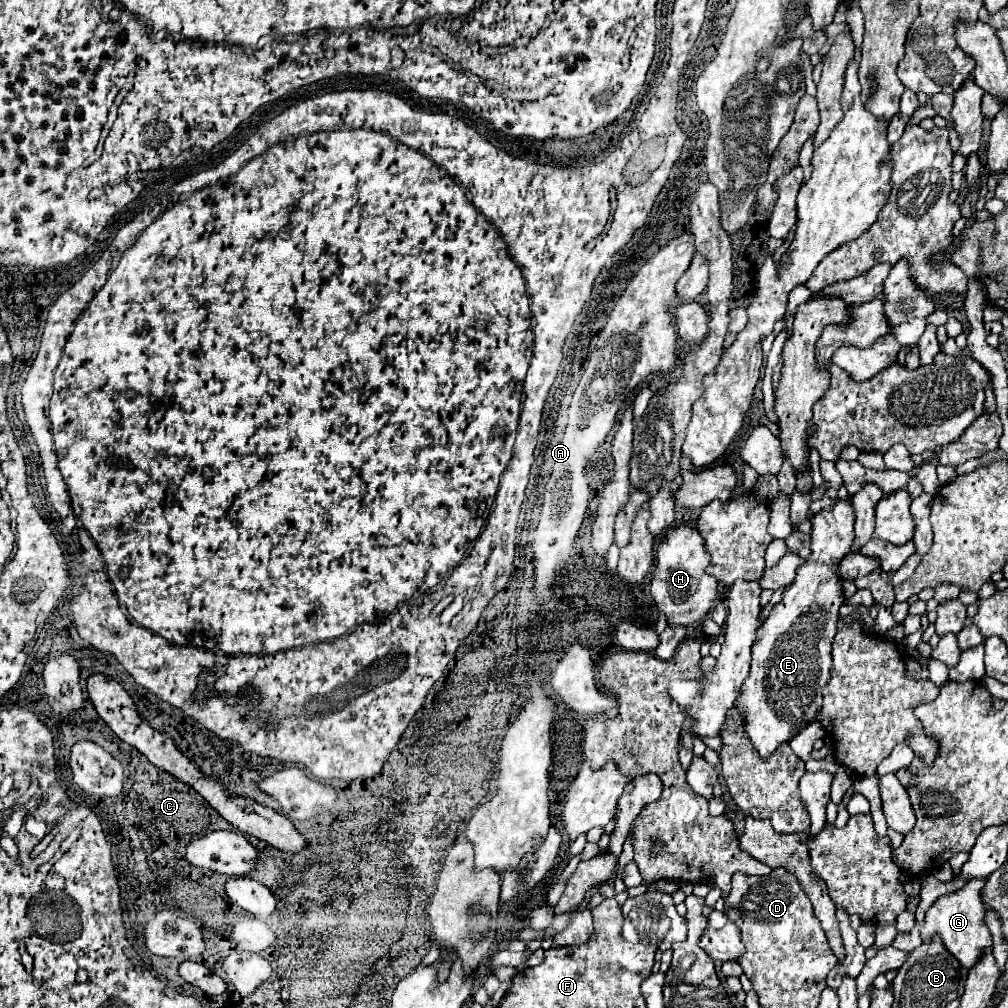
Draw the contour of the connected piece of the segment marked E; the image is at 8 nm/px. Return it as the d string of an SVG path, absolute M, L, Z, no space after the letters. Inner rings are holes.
M836 500L832 510L822 510L812 518L812 554L806 562L796 570L796 580L792 586L784 590L782 602L778 602L766 622L758 628L758 640L752 646L752 664L750 674L744 680L744 688L740 700L736 702L742 718L744 730L752 744L756 746L762 758L770 758L774 750L790 742L808 722L808 718L816 718L822 708L822 688L828 684L832 674L832 656L830 646L838 632L836 624L840 618L840 606L844 604L842 594L842 578L836 574L840 560L850 552L854 542L854 508L850 500Z

